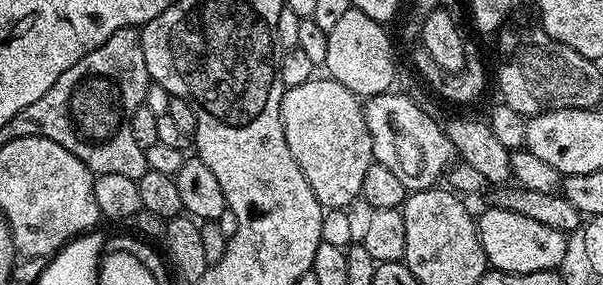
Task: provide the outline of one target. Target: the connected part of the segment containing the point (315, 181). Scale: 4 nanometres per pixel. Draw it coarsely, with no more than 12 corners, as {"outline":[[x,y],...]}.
{"outline":[[325,75],[286,88],[287,147],[348,210],[374,164],[362,102]]}

